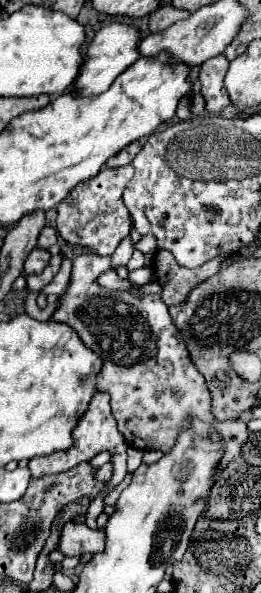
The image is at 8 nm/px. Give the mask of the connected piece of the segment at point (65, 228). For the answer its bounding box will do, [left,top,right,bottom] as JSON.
[57,165,135,255]

